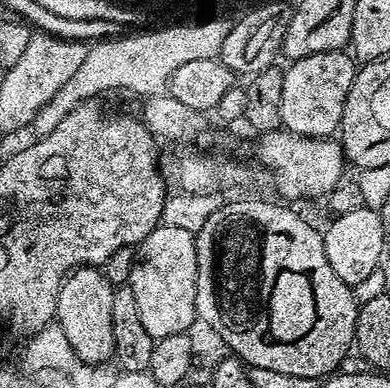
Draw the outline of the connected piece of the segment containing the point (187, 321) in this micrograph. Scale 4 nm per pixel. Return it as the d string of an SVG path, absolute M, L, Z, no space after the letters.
M158 226L137 248L128 286L136 297L140 321L152 338L187 334L196 323L196 245L195 232Z

